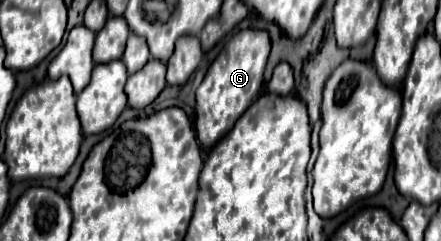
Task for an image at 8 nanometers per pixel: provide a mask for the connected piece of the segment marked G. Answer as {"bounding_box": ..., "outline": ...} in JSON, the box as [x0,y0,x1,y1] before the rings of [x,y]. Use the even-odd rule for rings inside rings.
{"bounding_box":[196,29,270,149],"outline":[[[246,29],[236,33],[210,65],[204,81],[196,89],[196,137],[204,149],[214,147],[232,131],[236,119],[254,103],[262,91],[264,67],[270,53],[270,37],[266,31]]]}

